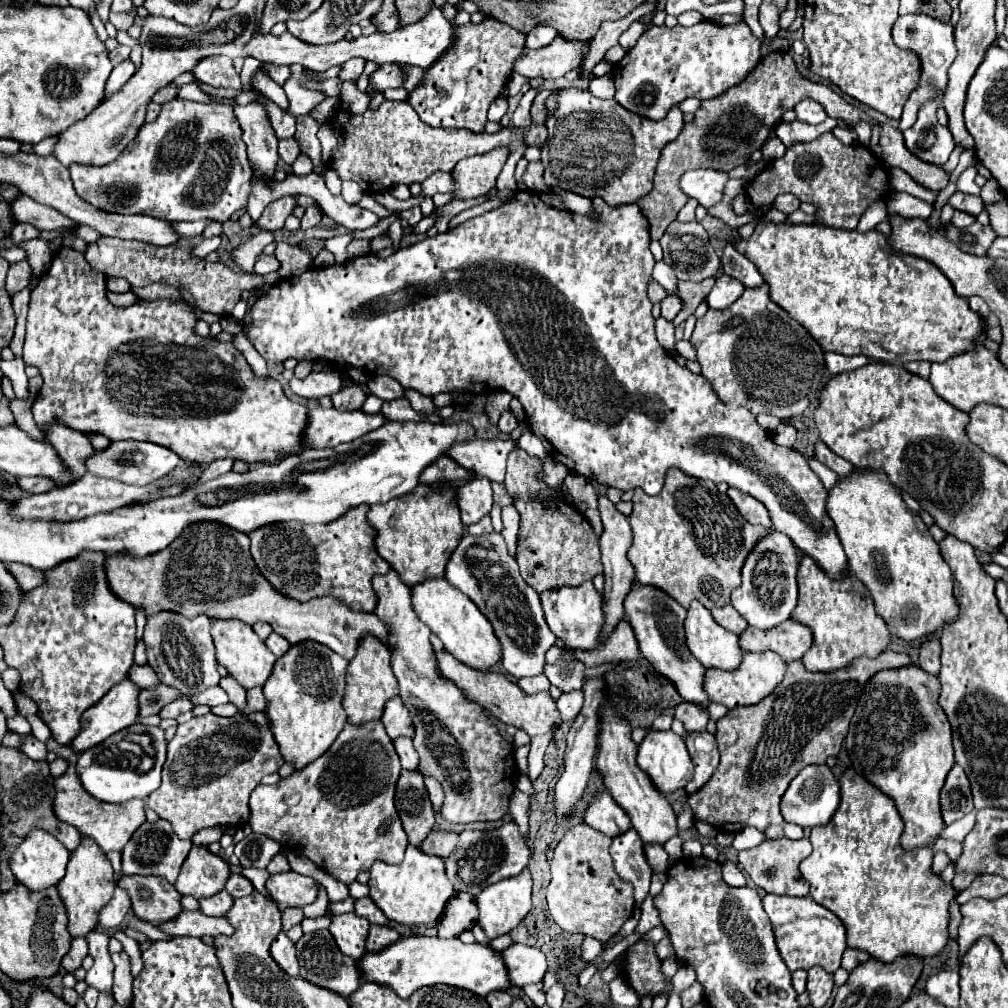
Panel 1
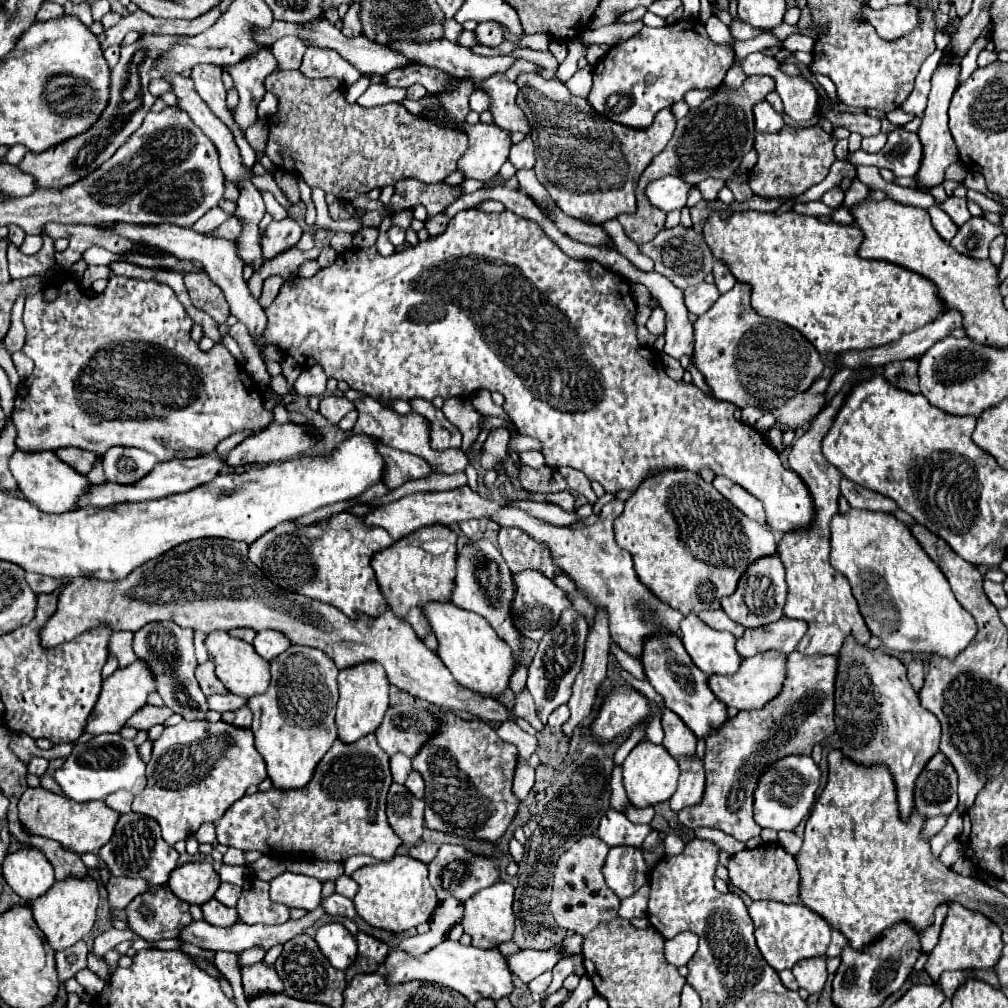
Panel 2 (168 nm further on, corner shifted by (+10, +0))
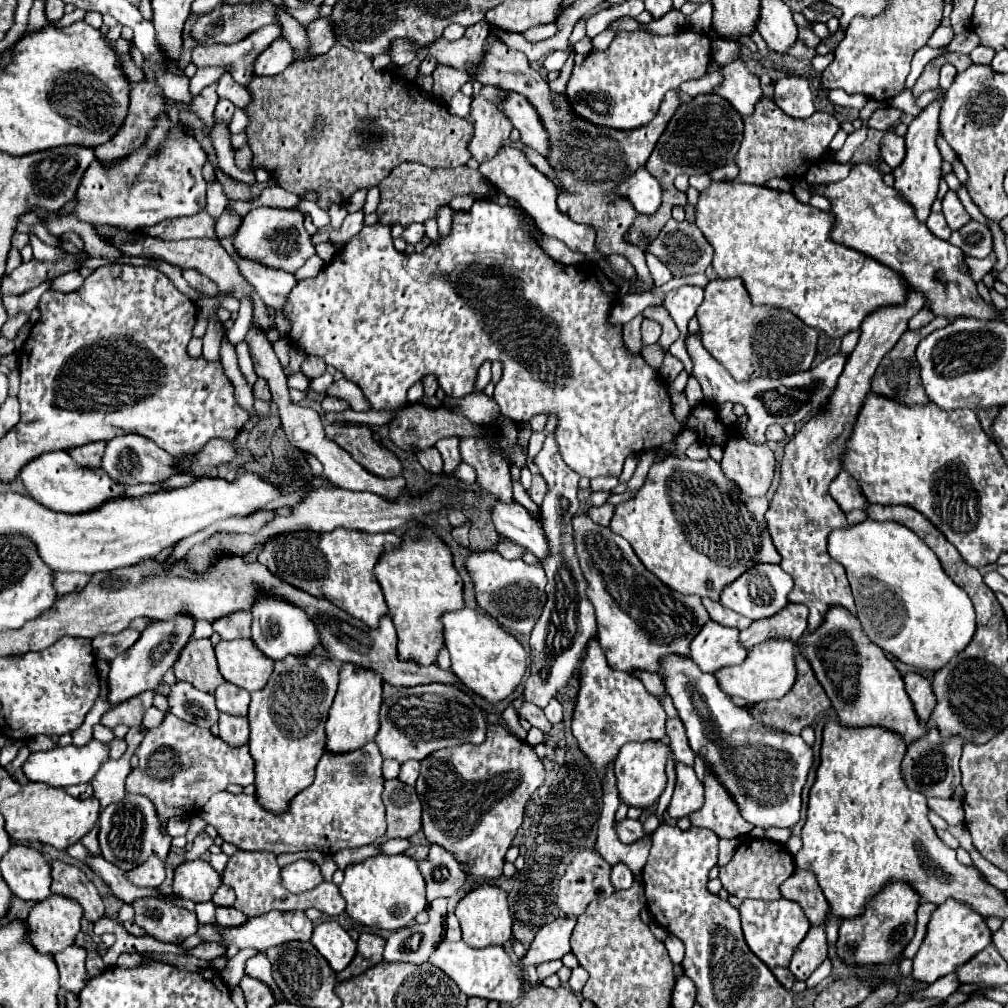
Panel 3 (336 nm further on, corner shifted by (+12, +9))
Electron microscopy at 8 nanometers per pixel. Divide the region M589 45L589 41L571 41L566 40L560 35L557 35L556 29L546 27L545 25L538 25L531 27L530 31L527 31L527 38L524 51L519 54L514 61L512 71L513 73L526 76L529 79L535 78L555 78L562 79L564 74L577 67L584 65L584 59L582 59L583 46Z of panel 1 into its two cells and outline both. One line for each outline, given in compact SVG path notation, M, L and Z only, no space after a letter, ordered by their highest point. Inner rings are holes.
M540 24L536 27L531 27L530 31L527 31L525 47L537 49L538 47L551 44L556 37L556 29L551 29L551 27L546 27L545 25Z
M557 35L556 39L547 44L546 46L538 47L537 49L524 48L522 54L519 54L514 61L512 71L513 73L526 76L529 79L535 78L555 78L562 79L564 74L577 67L584 65L584 59L582 59L583 46L589 45L589 41L571 41L566 40L560 35Z

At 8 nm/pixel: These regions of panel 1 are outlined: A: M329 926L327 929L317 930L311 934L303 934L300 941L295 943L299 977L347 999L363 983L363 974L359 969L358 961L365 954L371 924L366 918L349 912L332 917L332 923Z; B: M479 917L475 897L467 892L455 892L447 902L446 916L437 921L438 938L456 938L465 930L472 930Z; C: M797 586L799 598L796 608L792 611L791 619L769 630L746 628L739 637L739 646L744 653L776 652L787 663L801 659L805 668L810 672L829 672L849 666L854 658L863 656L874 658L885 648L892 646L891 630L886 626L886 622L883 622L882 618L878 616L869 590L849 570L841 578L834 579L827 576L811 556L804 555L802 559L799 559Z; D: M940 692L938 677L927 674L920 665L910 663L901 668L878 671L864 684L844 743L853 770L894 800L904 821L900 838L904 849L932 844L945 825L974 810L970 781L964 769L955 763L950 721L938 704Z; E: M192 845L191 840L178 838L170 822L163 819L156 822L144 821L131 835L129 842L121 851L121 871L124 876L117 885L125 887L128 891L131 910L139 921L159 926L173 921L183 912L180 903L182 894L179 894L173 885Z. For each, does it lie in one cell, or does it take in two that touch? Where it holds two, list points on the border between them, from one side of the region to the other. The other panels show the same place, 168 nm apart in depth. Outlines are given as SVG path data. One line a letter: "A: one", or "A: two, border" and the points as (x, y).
A: two, border (327, 928), (337, 948), (357, 962)
B: one
C: two, border (790, 619), (806, 625), (812, 632), (811, 644), (801, 658)
D: two, border (954, 762), (950, 766), (938, 794), (938, 809), (941, 819), (945, 824)
E: two, border (124, 875), (161, 876), (172, 885)

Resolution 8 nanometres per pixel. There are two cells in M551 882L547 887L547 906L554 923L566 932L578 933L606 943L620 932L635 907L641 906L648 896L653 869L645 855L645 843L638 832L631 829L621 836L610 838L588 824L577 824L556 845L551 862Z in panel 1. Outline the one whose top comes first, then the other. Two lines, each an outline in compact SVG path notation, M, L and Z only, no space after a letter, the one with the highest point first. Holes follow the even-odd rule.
M586 823L573 826L556 845L551 862L552 879L546 884L547 906L549 906L549 914L554 919L554 923L566 932L590 936L601 943L608 942L612 936L620 932L624 922L632 916L632 911L635 909L632 885L620 879L614 870L609 851L612 839Z
M631 829L612 839L609 848L614 870L625 883L632 885L635 907L648 896L653 869L645 855L645 843L638 832Z

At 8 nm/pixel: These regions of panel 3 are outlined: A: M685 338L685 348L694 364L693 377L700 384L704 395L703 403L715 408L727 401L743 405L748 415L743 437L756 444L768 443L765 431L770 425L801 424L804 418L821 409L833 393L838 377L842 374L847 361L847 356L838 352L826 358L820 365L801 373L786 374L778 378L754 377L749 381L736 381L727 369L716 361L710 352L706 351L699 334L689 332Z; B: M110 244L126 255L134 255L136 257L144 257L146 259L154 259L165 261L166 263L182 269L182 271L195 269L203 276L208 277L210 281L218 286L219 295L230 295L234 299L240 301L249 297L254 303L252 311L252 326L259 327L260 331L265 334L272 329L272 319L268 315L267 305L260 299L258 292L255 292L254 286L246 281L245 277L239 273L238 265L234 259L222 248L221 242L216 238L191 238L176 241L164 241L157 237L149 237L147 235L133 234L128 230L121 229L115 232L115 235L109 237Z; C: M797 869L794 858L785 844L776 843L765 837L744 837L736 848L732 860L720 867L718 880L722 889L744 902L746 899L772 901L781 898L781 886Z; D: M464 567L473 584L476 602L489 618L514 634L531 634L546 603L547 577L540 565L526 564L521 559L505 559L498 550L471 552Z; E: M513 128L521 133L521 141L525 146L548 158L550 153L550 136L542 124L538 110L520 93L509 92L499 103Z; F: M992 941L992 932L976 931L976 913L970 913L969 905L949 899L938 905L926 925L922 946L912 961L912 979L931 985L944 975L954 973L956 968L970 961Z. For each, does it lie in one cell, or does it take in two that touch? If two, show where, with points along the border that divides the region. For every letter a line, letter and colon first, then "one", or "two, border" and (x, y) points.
A: one
B: one
C: one
D: one
E: one
F: one

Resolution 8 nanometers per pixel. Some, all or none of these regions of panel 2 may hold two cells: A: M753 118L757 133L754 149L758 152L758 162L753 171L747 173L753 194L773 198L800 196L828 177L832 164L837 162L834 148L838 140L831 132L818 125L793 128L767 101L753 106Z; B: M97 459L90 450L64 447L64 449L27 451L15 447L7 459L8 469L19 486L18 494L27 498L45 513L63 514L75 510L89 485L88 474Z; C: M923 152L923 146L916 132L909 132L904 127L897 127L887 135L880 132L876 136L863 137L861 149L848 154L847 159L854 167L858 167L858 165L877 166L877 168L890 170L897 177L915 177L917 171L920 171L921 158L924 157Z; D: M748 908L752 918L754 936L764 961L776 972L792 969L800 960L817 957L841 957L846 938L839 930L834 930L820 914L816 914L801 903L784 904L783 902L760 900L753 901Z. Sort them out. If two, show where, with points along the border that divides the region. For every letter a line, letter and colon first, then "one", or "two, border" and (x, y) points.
A: two, border (788, 126), (776, 132), (757, 133)
B: two, border (55, 451), (64, 462), (84, 475)
C: two, border (887, 134), (885, 144), (876, 152), (866, 152), (860, 149)
D: two, border (833, 929), (831, 931), (831, 939), (827, 945), (827, 956)

